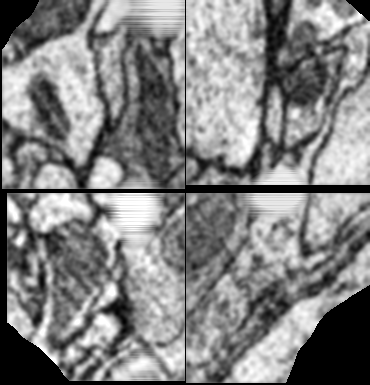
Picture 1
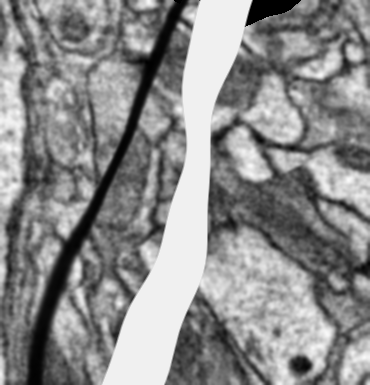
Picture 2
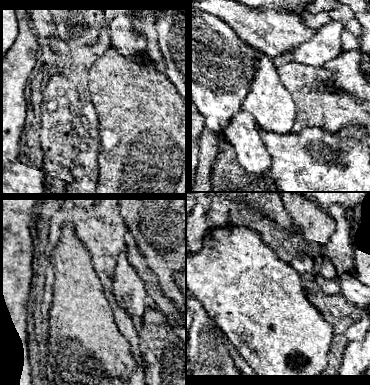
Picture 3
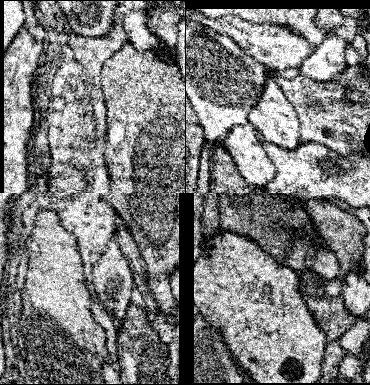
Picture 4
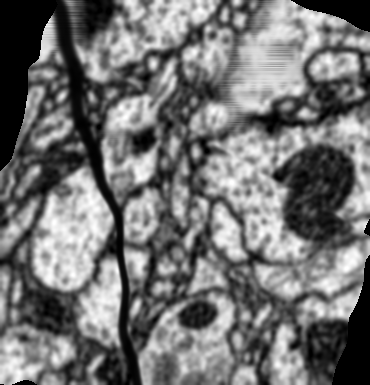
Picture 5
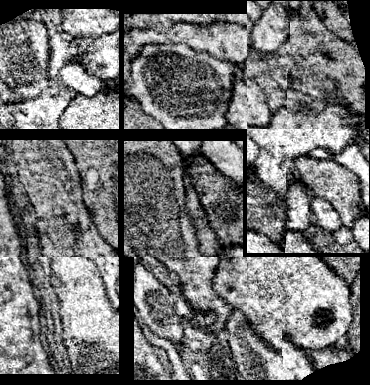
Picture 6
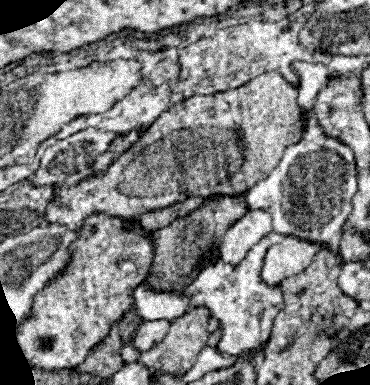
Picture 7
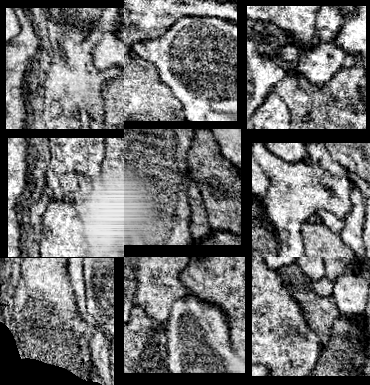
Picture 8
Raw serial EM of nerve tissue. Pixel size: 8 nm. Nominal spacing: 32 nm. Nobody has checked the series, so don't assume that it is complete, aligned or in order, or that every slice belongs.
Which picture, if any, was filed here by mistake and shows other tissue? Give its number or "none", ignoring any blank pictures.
5

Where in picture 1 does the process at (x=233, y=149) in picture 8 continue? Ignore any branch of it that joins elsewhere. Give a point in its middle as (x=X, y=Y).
(x=102, y=183)

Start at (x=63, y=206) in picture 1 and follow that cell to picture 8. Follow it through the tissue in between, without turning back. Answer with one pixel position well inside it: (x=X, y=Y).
(x=272, y=122)

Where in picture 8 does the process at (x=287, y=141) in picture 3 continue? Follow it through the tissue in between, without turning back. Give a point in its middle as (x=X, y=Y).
(x=298, y=191)

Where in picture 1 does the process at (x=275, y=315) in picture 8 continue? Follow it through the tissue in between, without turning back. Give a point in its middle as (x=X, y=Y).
(x=219, y=46)

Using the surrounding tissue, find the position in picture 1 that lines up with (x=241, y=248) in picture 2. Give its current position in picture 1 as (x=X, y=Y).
(x=201, y=124)

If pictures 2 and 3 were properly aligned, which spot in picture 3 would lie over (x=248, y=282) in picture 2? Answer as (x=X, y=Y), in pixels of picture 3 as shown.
(x=241, y=277)

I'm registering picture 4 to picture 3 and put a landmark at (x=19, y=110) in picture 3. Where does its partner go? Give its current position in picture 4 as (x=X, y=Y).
(x=27, y=112)

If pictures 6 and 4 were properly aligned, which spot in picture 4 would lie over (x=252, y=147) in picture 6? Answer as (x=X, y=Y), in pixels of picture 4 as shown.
(x=266, y=169)

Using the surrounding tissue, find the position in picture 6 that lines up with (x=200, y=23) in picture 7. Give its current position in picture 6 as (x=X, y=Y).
(x=9, y=197)

